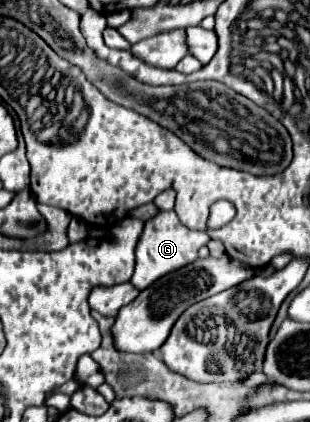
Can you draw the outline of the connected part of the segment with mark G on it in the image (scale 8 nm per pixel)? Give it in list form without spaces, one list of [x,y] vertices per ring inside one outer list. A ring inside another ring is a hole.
[[[159,212],[153,220],[145,222],[143,234],[137,242],[135,248],[135,272],[131,276],[131,284],[137,286],[139,290],[145,290],[147,286],[151,286],[155,280],[159,280],[161,276],[183,268],[185,264],[193,262],[197,258],[197,250],[201,246],[205,246],[209,242],[209,234],[207,232],[197,232],[191,230],[187,226],[183,226],[177,218],[177,214],[171,212]]]

